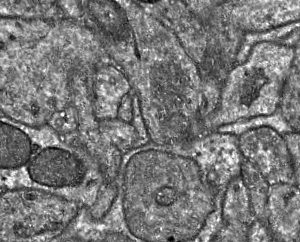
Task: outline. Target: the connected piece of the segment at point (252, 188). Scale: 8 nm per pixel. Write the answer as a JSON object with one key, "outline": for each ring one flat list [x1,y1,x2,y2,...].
{"outline":[[243,158,241,163,241,176,249,190,250,203,256,220,267,224,267,202,271,186,257,165,247,158]]}

